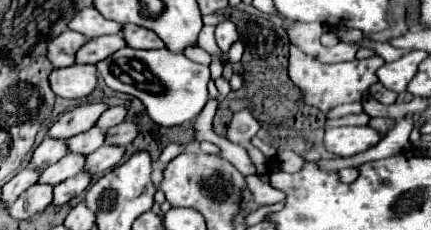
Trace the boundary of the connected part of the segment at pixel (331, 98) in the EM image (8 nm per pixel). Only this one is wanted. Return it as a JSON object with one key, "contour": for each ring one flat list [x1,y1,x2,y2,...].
{"contour":[[290,43,290,57,288,57,288,77,294,83,294,87,302,93,302,99,306,105,320,109,324,115,344,103,356,103,362,101,362,95,370,91,370,87,374,83,378,83,376,79,376,69,384,65,384,59,374,55,368,59,354,59,354,61,346,61,346,63,322,63,318,61,318,57,304,53,298,45]]}

